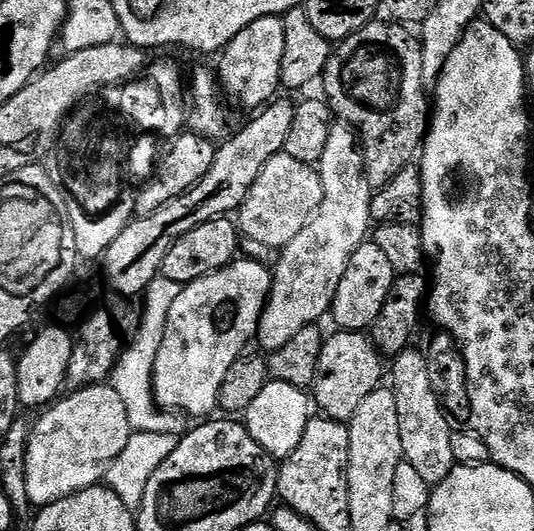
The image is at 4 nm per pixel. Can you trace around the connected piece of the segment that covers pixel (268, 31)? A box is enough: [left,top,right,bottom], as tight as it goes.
[219,16,283,111]

